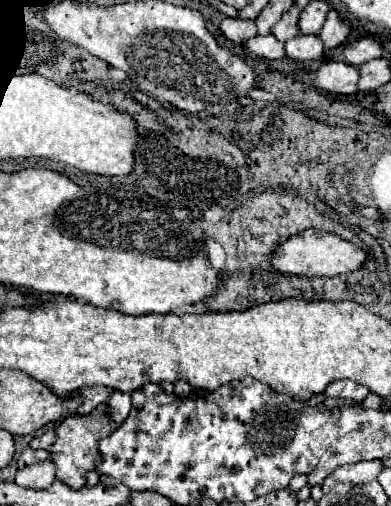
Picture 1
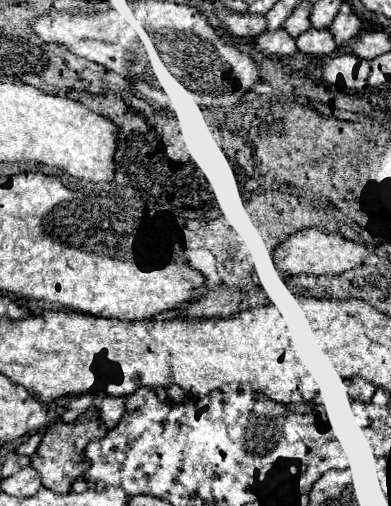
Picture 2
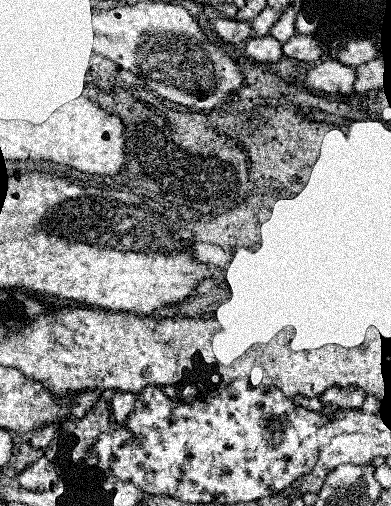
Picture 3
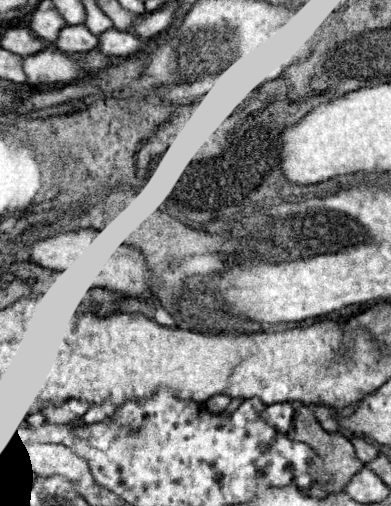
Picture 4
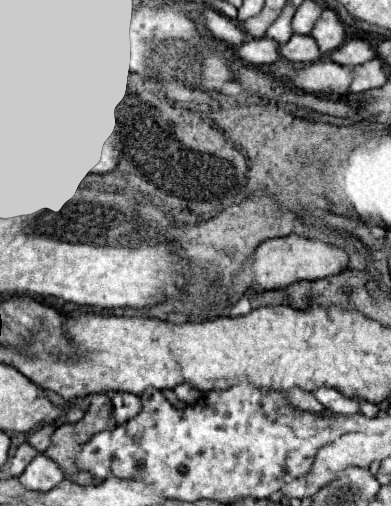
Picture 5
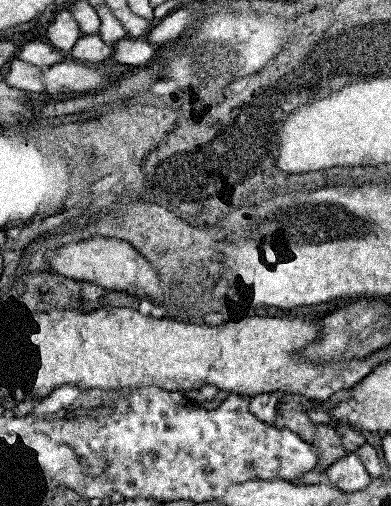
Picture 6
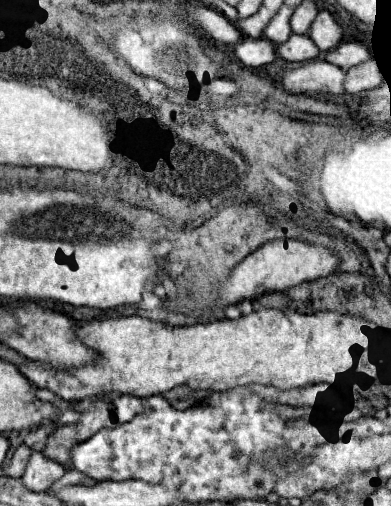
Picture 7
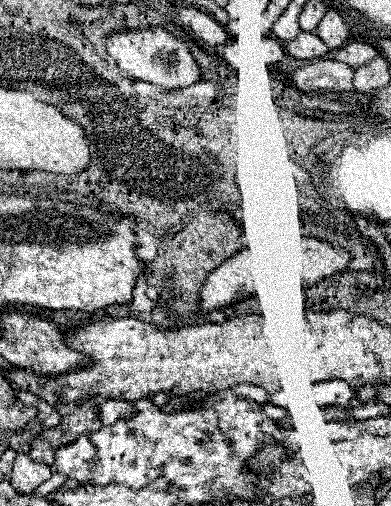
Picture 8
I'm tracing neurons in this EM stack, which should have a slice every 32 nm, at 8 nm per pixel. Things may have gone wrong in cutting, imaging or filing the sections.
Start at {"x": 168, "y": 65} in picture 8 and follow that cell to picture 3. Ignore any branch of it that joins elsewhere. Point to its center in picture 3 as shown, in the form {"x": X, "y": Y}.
{"x": 163, "y": 44}

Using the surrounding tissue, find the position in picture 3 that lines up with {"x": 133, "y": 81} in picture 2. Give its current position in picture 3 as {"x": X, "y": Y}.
{"x": 139, "y": 78}

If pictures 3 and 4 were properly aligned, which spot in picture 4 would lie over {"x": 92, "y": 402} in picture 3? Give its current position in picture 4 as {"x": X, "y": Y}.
{"x": 313, "y": 413}

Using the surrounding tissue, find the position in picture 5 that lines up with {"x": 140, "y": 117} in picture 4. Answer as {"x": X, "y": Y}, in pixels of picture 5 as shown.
{"x": 242, "y": 123}

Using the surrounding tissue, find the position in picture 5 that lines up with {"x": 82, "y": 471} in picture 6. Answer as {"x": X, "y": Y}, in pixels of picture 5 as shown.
{"x": 308, "y": 471}

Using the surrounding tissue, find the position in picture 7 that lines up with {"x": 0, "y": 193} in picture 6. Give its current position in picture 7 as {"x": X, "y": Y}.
{"x": 390, "y": 193}

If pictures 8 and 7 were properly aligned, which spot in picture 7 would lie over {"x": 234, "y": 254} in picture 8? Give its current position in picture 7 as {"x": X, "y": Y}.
{"x": 259, "y": 249}

